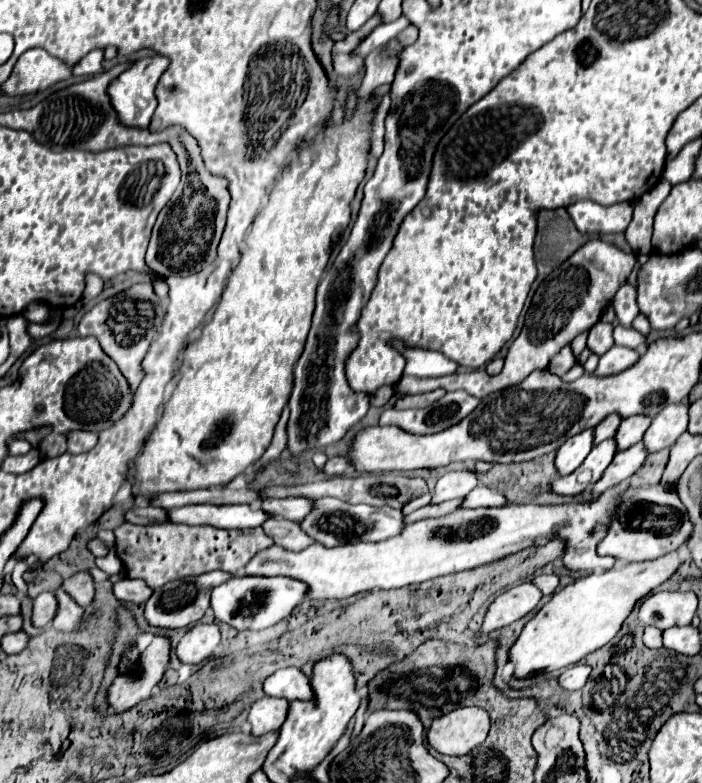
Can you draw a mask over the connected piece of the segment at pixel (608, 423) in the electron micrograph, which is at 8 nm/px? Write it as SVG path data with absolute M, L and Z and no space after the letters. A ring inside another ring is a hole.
M610 414L604 422L600 422L596 428L594 428L594 446L598 446L602 440L608 440L616 434L618 426L620 426L620 416L618 414Z

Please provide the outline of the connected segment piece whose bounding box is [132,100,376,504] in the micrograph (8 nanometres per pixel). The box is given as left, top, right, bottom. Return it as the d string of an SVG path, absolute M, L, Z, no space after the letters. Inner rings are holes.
M374 100L350 106L342 126L326 128L320 142L310 142L308 148L302 148L298 162L292 162L288 172L274 184L266 208L262 208L254 220L252 232L246 238L246 250L228 278L228 286L212 320L202 328L200 338L184 348L176 388L164 404L162 418L134 460L134 498L150 504L164 492L226 486L250 464L260 460L268 448L274 426L292 390L294 364L304 350L310 330L316 286L328 264L332 242L342 236L350 222L350 202L364 178L370 148L368 120L374 106Z

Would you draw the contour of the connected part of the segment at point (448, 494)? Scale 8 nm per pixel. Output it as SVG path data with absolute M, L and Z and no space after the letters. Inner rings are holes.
M474 470L448 472L438 480L436 492L432 494L432 502L440 504L440 502L446 502L452 498L464 498L476 486L478 486L478 476Z

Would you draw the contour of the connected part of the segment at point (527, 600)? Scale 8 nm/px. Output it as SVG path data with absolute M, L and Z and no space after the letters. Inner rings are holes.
M530 582L518 584L518 586L512 586L508 590L504 590L490 604L490 608L484 616L484 624L480 628L480 634L488 634L492 630L510 626L512 622L524 618L528 612L532 612L536 608L540 598L542 598L540 590Z

